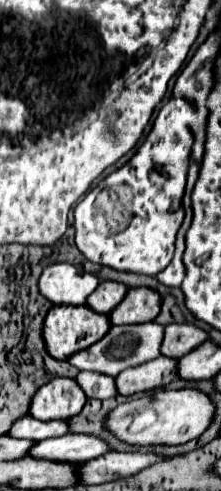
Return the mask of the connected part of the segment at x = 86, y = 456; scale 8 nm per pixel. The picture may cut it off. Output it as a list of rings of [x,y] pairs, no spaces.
[[[67,433],[63,437],[45,439],[39,441],[29,455],[49,461],[67,461],[67,463],[87,463],[93,461],[105,453],[109,453],[111,447],[97,435],[85,435],[85,433]]]

